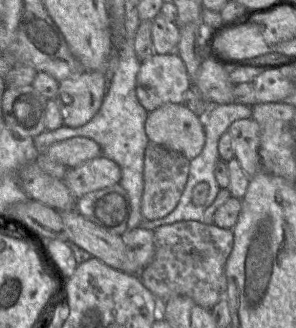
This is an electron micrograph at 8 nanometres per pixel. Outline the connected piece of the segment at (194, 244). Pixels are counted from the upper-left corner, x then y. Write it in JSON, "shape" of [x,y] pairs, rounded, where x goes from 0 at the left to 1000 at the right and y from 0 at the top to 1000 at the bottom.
{"shape":[[[608,674],[520,701],[524,777],[473,832],[480,866],[517,896],[537,942],[595,902],[632,902],[672,933],[713,945],[767,887],[760,805],[787,756],[784,698],[672,674]]]}

